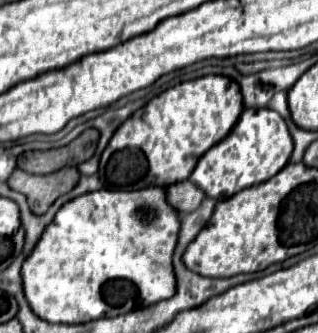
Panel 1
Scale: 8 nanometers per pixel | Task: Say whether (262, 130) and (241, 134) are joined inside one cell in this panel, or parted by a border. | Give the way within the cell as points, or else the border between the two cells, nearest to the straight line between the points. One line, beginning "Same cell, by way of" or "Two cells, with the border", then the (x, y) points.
Same cell, by way of (257, 120), (246, 124)

